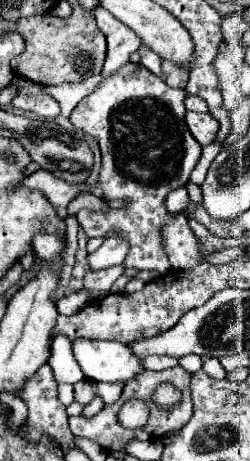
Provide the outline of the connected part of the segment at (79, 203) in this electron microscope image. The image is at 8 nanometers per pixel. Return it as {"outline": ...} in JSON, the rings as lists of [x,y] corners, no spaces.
{"outline":[[[81,193],[75,199],[72,199],[72,203],[68,205],[68,215],[74,217],[74,215],[76,215],[80,209],[84,209],[84,207],[104,209],[104,203],[102,203],[96,195],[92,195],[92,193]]]}

